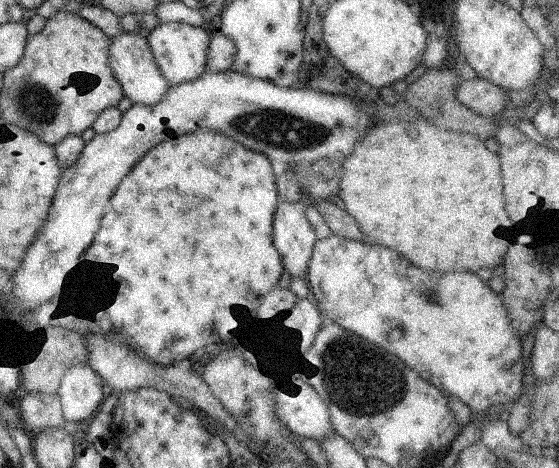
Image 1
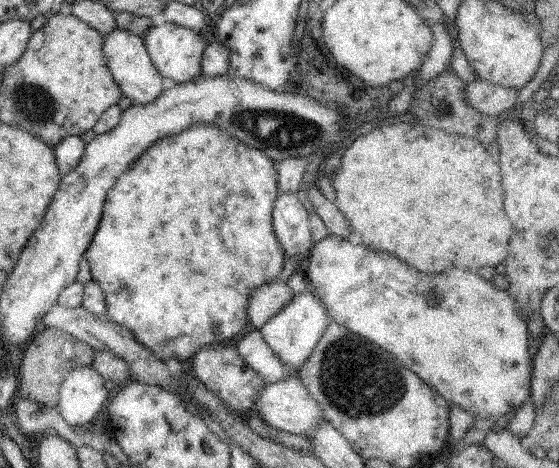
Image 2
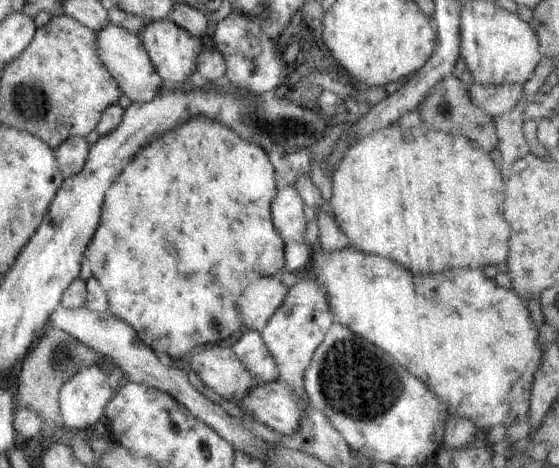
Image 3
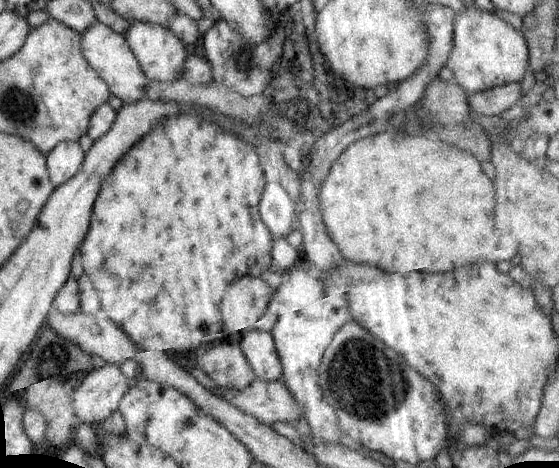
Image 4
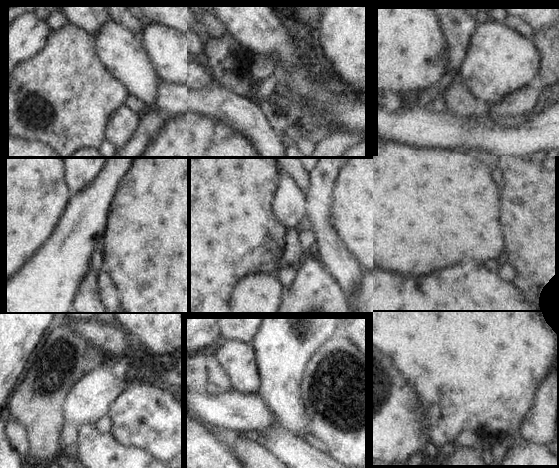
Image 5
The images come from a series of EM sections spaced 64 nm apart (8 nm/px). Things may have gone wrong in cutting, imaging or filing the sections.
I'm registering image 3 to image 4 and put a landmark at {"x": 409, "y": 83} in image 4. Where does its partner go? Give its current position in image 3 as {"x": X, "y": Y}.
{"x": 419, "y": 80}

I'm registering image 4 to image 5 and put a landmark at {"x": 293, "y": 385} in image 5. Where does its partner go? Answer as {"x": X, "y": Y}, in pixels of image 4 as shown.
{"x": 311, "y": 375}

